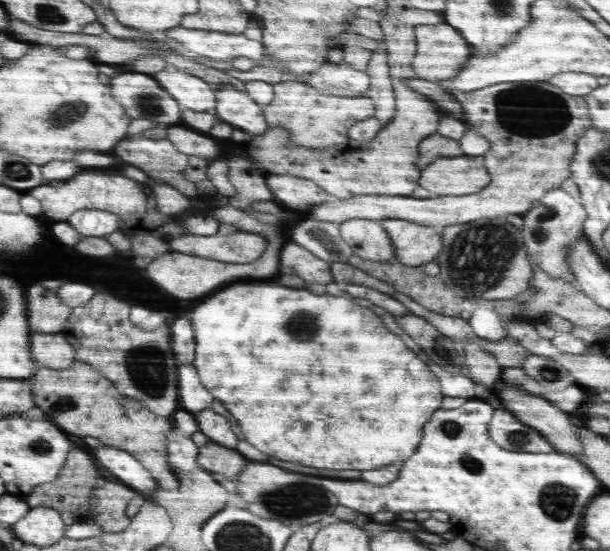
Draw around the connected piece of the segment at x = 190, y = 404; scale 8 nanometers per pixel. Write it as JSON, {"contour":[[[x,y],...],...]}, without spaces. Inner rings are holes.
{"contour":[[[193,363],[178,365],[177,375],[180,408],[194,414],[208,408],[214,397],[202,385]]]}

